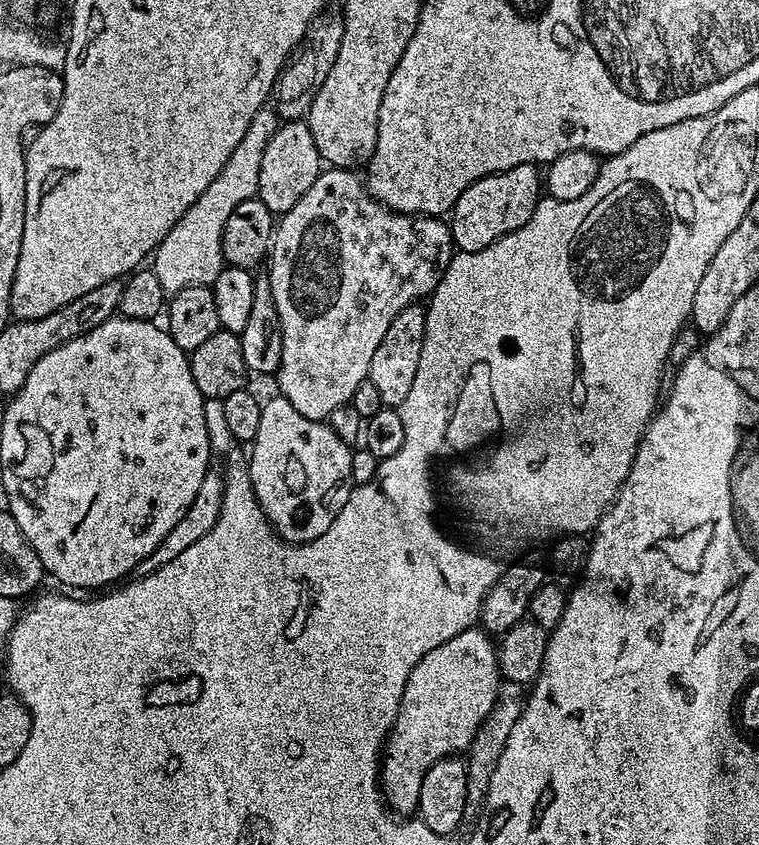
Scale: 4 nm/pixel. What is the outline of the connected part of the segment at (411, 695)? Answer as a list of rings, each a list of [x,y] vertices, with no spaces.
[[[473,626],[454,634],[450,642],[442,642],[442,646],[434,646],[430,654],[410,670],[410,678],[404,687],[402,702],[398,706],[396,723],[388,733],[387,741],[382,749],[380,761],[380,787],[389,808],[397,814],[412,814],[417,811],[416,803],[420,793],[420,779],[431,764],[451,754],[460,754],[463,748],[472,744],[472,739],[480,732],[484,719],[492,712],[496,704],[496,695],[500,692],[502,677],[496,661],[496,644],[489,633]]]

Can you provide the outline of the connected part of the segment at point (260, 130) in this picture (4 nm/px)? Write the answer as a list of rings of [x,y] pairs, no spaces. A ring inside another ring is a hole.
[[[265,106],[250,118],[250,127],[246,129],[246,135],[242,142],[234,149],[234,154],[226,161],[226,166],[202,190],[202,194],[178,218],[178,222],[162,238],[154,255],[150,260],[150,271],[156,275],[158,282],[162,282],[162,290],[165,294],[171,294],[182,290],[191,284],[206,284],[211,286],[218,278],[218,274],[225,268],[224,255],[222,254],[222,230],[226,226],[226,218],[234,214],[234,206],[238,202],[257,199],[258,174],[262,170],[262,154],[266,154],[266,146],[270,138],[274,138],[278,127],[278,117],[271,107]]]

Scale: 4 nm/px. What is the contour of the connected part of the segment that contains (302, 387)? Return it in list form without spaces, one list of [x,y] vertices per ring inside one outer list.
[[[329,167],[321,171],[314,186],[310,186],[310,190],[306,190],[306,194],[298,198],[298,202],[289,212],[279,217],[272,233],[270,255],[266,260],[266,274],[270,278],[270,290],[274,294],[274,306],[278,306],[278,318],[282,322],[282,362],[280,369],[274,373],[274,380],[280,383],[279,395],[286,397],[290,406],[298,410],[298,414],[321,422],[327,421],[331,412],[332,415],[339,413],[340,409],[351,401],[354,390],[358,390],[358,386],[368,379],[370,358],[374,358],[374,350],[378,350],[382,338],[386,338],[386,330],[390,330],[390,322],[394,322],[394,318],[402,314],[406,306],[431,297],[432,291],[438,286],[441,272],[450,266],[454,255],[452,229],[443,219],[435,216],[413,218],[403,216],[401,212],[390,211],[369,194],[365,181],[361,177],[359,180],[356,175],[355,171],[347,168]]]

